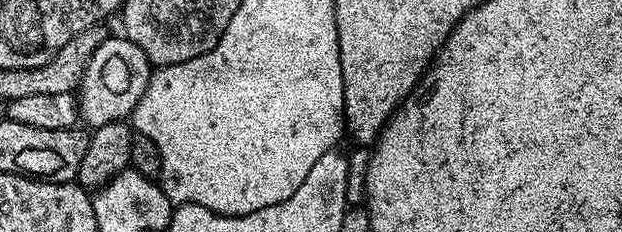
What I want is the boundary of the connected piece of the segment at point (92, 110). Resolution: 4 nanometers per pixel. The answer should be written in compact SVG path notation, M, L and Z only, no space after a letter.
M120 34L109 35L108 40L102 42L102 46L98 46L94 52L94 58L90 58L90 66L86 68L78 89L83 123L88 123L89 129L95 130L110 122L127 121L138 106L142 94L146 94L153 71L153 64L142 49L134 46L134 42Z

